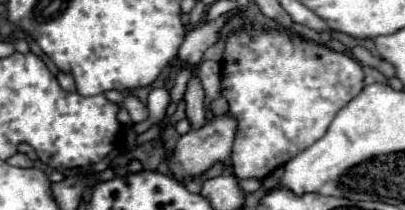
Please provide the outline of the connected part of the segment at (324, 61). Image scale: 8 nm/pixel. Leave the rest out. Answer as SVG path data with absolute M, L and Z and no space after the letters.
M255 29L253 33L243 31L229 35L223 61L223 93L229 101L231 115L235 115L239 121L231 155L233 173L239 179L263 179L273 169L287 163L291 155L297 155L315 143L315 139L321 139L337 111L363 89L363 67L355 59L323 45L299 39L297 35L287 35L279 29Z

